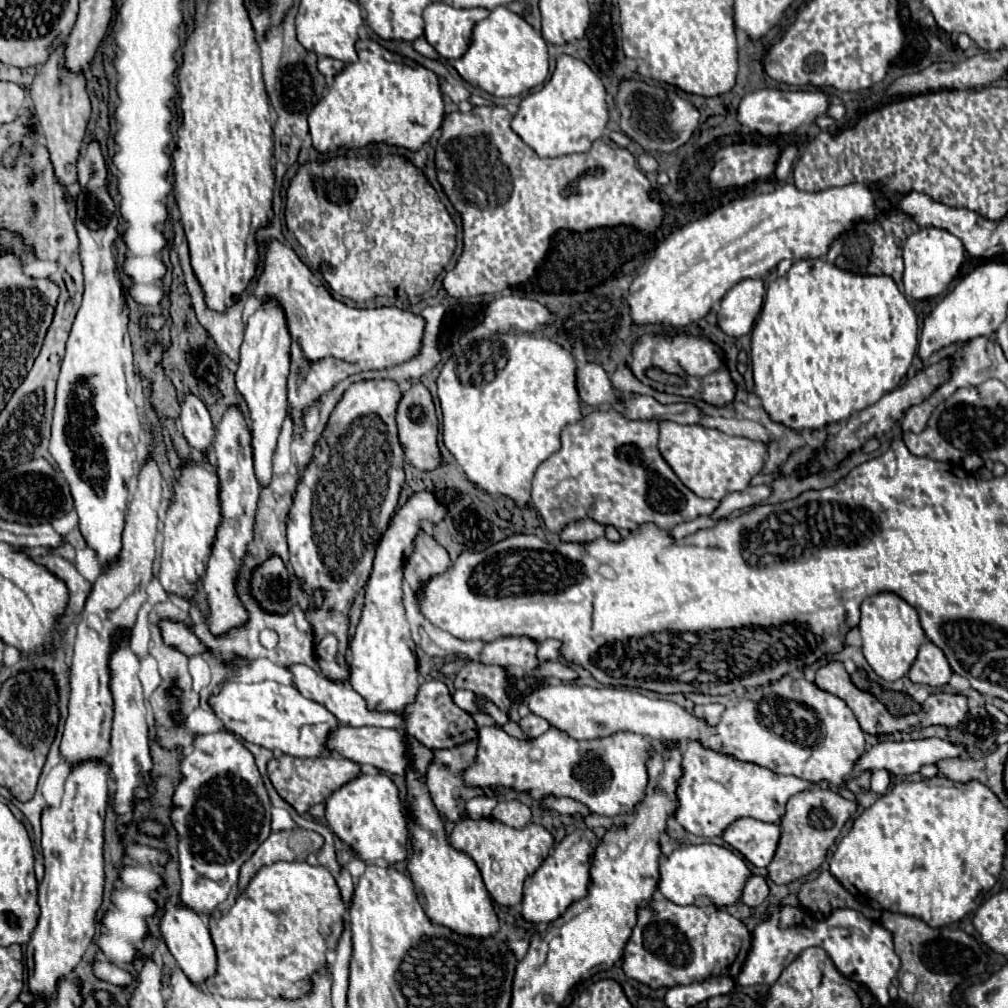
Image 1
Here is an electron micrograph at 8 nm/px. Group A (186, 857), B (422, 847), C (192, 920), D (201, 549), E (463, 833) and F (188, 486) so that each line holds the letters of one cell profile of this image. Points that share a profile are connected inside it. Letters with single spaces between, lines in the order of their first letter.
A
B
C
D F
E

